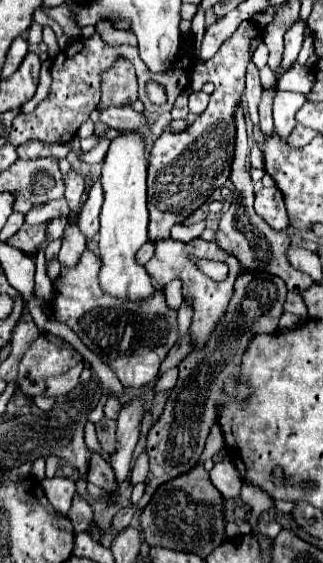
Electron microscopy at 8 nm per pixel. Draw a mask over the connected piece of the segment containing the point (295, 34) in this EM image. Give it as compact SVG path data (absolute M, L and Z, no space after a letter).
M297 20L291 30L287 30L287 34L285 34L285 52L283 52L281 66L275 74L275 80L279 80L293 66L293 62L297 60L297 54L299 54L301 44L303 44L303 30L305 30L305 24L301 20Z

